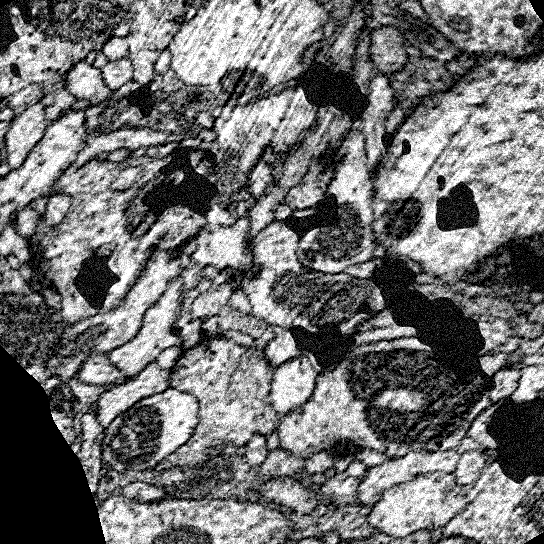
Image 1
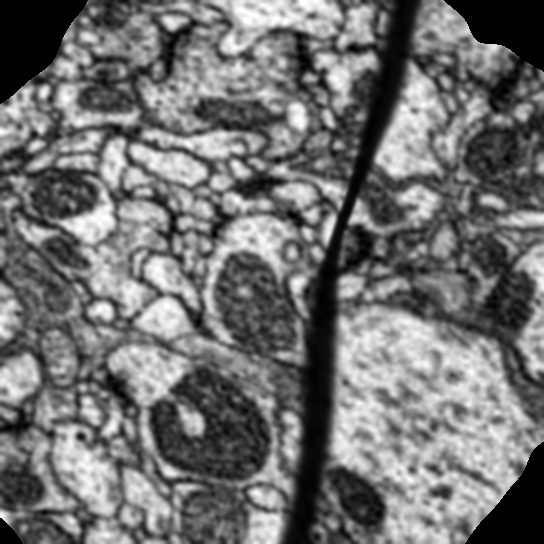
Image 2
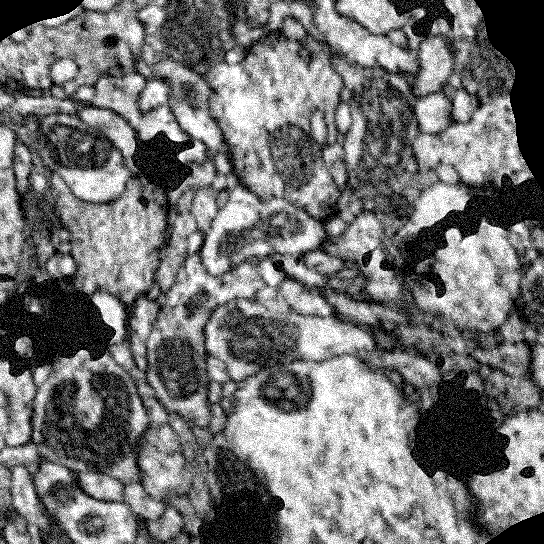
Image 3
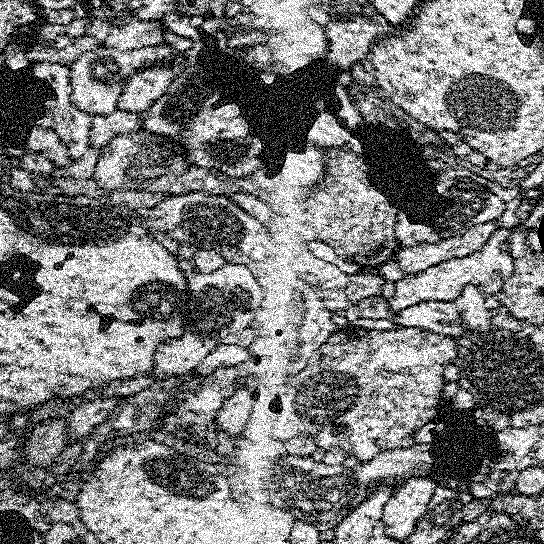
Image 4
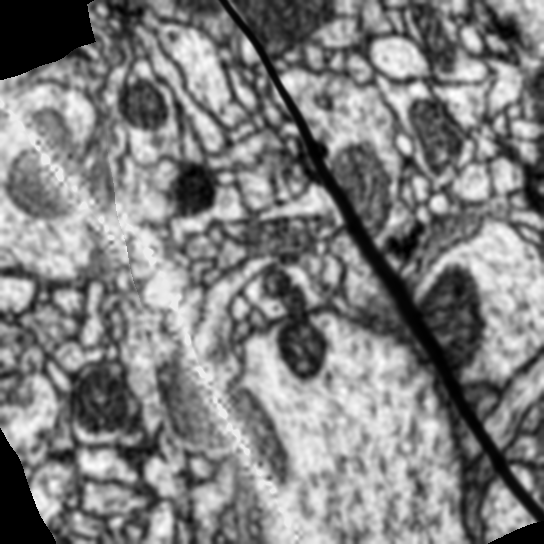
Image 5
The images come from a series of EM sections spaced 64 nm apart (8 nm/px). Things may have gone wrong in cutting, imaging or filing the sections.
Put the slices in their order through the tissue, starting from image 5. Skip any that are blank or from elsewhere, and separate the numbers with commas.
5, 4, 3, 1, 2

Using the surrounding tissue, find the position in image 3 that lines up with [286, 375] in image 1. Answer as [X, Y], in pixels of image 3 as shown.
[119, 307]

